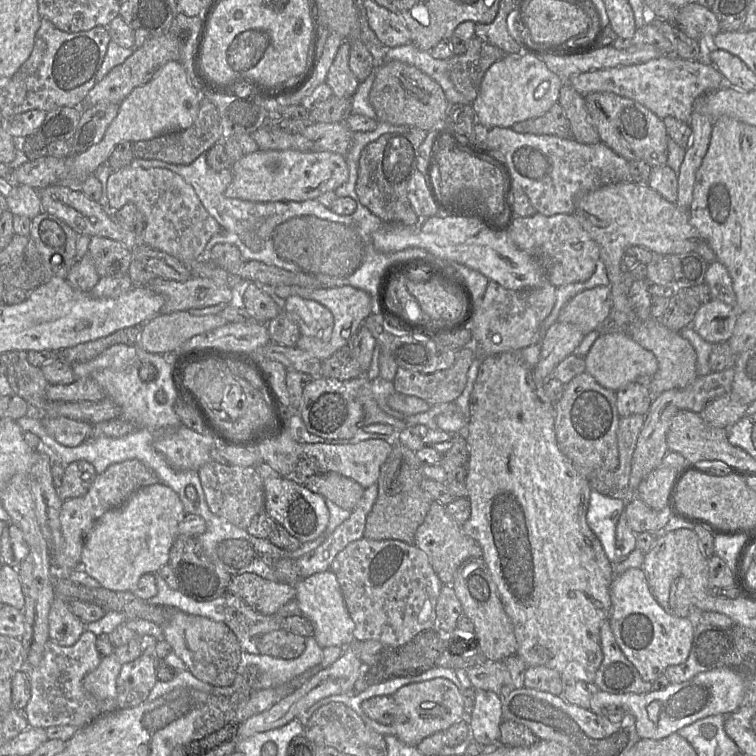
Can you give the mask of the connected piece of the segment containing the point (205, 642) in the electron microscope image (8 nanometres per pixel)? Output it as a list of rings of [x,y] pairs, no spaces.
[[[164,607],[165,621],[160,625],[163,639],[197,679],[213,686],[228,686],[235,677],[241,647],[235,634],[222,622],[187,614],[177,608]]]

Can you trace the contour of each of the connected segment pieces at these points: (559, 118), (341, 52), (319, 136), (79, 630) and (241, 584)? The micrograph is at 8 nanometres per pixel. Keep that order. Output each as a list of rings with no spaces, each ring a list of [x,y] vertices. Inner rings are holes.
[[[559,103],[541,117],[515,123],[511,129],[520,134],[552,135],[562,139],[573,139],[571,125]]]
[[[344,41],[339,46],[327,74],[326,83],[337,97],[352,98],[360,83],[350,69],[349,51],[350,42]]]
[[[313,122],[301,134],[313,143],[313,151],[330,151],[344,155],[351,145],[353,132],[345,122]]]
[[[56,597],[49,612],[49,637],[59,646],[74,645],[85,631],[85,624],[72,613],[66,600]]]
[[[244,573],[232,576],[227,592],[241,598],[254,610],[264,615],[275,615],[278,610],[290,600],[296,597],[296,588],[294,585],[278,581],[264,579],[254,573]]]

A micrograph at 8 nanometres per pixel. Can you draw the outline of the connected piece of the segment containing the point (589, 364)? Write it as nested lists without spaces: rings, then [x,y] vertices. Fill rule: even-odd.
[[[601,333],[585,357],[586,372],[602,387],[619,391],[632,382],[647,384],[658,370],[656,356],[626,333]]]

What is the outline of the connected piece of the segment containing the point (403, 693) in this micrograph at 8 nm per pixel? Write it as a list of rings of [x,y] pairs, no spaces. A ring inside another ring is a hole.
[[[445,678],[405,685],[392,697],[398,706],[398,717],[393,723],[395,736],[410,746],[417,746],[424,738],[437,732],[444,732],[466,718],[462,694],[453,682]]]

